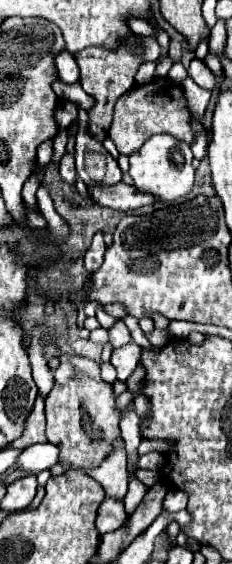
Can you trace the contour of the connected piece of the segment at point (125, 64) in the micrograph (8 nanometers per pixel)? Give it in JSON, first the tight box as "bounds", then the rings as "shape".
{"bounds":[75,38,161,140],"shape":[[[143,38],[141,44],[145,46],[145,54],[143,56],[133,56],[127,50],[103,50],[99,46],[89,46],[81,52],[75,54],[75,60],[81,68],[81,86],[83,90],[95,98],[95,108],[89,112],[89,132],[97,138],[97,140],[105,140],[109,124],[113,120],[113,106],[119,100],[121,94],[125,94],[133,84],[135,84],[135,72],[139,70],[139,66],[143,62],[155,60],[161,54],[161,48],[157,44],[155,38]]]}

